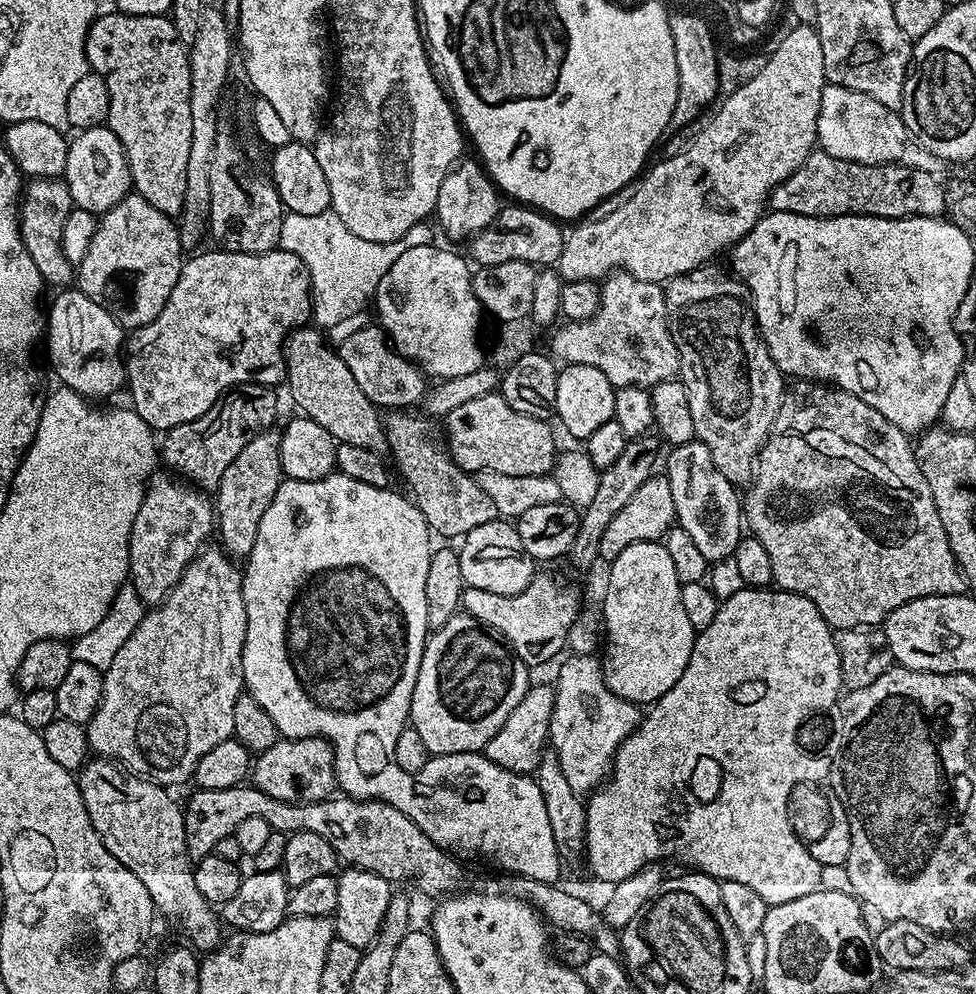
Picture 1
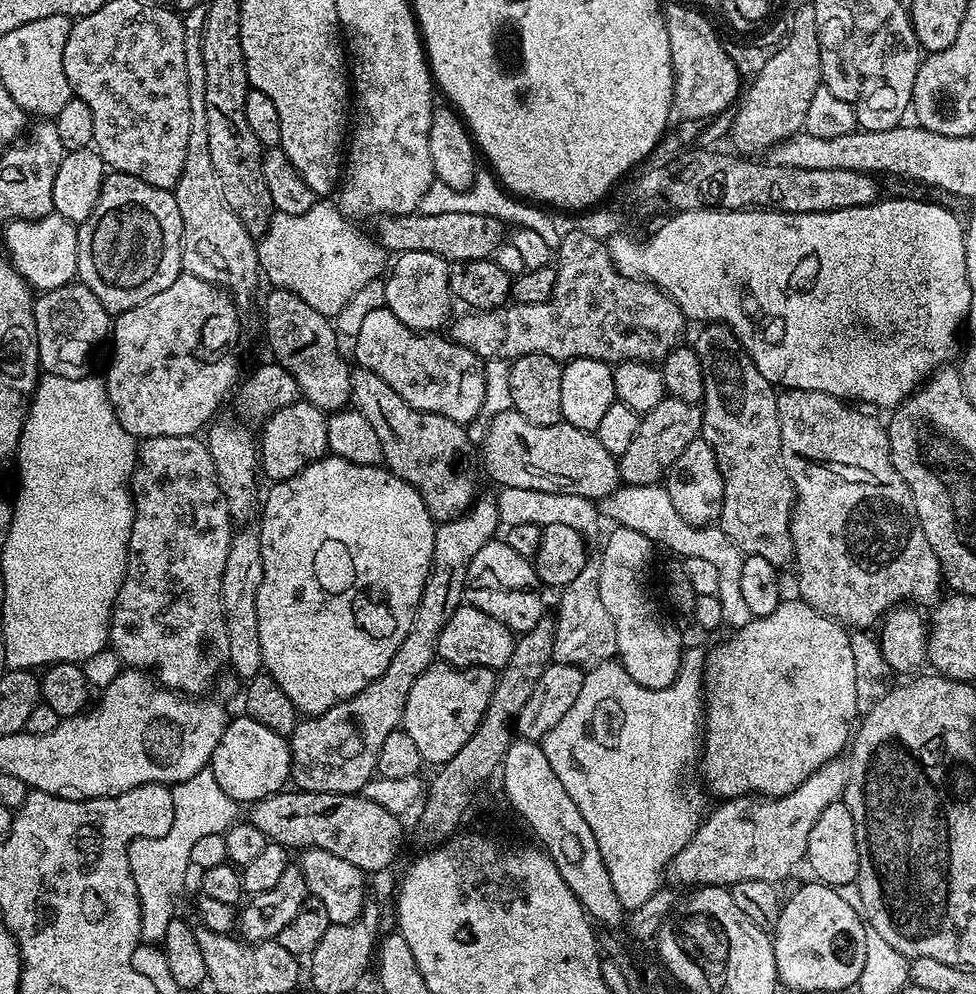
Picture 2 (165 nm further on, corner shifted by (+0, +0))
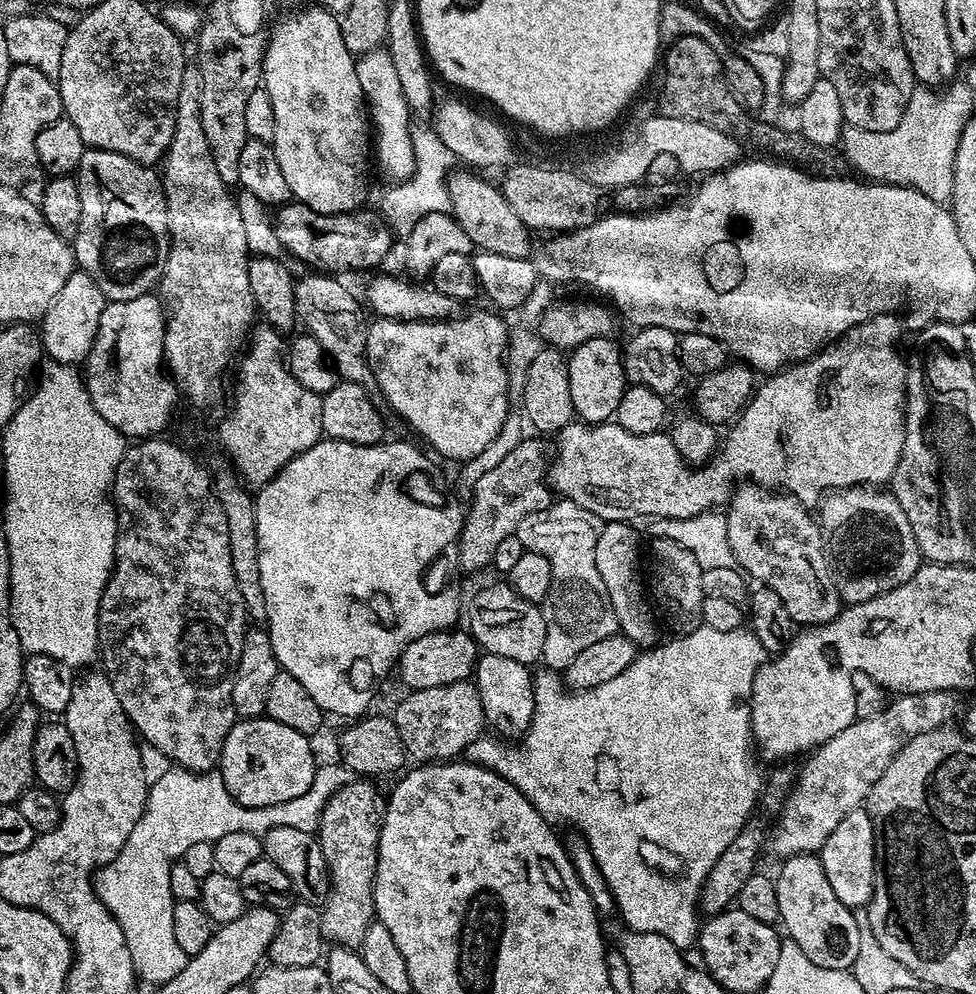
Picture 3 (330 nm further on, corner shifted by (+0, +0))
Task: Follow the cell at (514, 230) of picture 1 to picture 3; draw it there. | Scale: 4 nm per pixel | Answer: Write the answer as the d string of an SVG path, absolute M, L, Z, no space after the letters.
M299 202L281 204L274 212L274 225L280 247L285 253L297 256L304 264L313 264L313 269L323 270L328 274L344 274L340 272L360 272L363 268L376 268L388 256L392 248L394 233L379 211L357 210L342 214L322 214L310 210L310 206Z

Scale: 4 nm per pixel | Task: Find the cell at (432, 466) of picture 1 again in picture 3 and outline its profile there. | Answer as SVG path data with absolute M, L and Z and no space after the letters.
M312 274L304 276L294 283L294 306L299 323L304 324L303 331L312 336L322 346L328 359L336 370L337 377L346 382L354 382L366 391L377 391L376 379L368 365L368 354L364 351L368 337L369 317L364 317L365 305L361 297L356 296L343 284L343 279L332 274Z

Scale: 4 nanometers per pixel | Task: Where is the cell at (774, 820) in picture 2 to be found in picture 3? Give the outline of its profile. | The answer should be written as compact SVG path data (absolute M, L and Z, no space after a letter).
M917 692L915 694L897 695L897 700L885 703L882 711L870 718L857 718L853 720L842 734L834 734L826 743L821 744L807 757L804 769L795 777L792 791L784 801L775 817L776 825L770 828L770 852L779 858L789 856L807 856L819 853L820 848L830 838L830 833L850 814L850 810L861 807L867 801L870 790L878 778L886 770L892 759L918 734L928 732L931 728L939 728L944 720L956 708L957 697L951 692Z

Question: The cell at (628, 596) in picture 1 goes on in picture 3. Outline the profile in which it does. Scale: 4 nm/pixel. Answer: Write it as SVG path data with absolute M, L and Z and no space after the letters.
M623 520L607 521L598 534L598 546L594 546L594 566L598 566L598 574L602 574L602 582L610 594L610 602L618 618L619 635L630 638L637 649L648 650L661 636L656 629L657 617L653 605L646 595L645 585L644 588L640 585L640 576L636 573L636 551L640 548L640 536L632 528L635 527Z

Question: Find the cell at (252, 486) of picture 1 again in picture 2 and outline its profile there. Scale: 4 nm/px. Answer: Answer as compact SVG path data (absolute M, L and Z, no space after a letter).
M244 526L233 531L230 550L226 554L226 570L222 570L222 610L228 639L228 664L244 682L261 675L264 668L258 642L258 586L262 586L262 546L255 527Z

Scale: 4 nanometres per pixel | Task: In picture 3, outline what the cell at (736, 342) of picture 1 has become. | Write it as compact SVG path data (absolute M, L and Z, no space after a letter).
M744 482L733 491L726 505L726 515L730 550L734 550L740 571L753 581L756 579L757 585L774 590L774 594L782 598L793 625L825 624L840 613L842 601L836 589L835 575L830 574L830 556L824 547L824 535L820 532L817 517L802 502L771 488L763 488L761 484Z

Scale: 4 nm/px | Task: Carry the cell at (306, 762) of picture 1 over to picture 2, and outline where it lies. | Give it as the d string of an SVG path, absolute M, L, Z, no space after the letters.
M492 498L489 500L477 499L472 507L458 518L436 524L432 564L428 567L428 577L416 607L414 622L410 622L410 630L406 638L402 638L402 646L398 646L394 658L390 658L390 666L386 666L386 670L378 679L370 682L370 686L366 686L358 694L351 696L349 700L339 700L334 706L330 706L330 710L321 712L315 718L301 719L296 729L292 731L290 737L292 775L290 780L297 789L306 792L329 792L351 796L363 793L368 781L377 775L378 750L382 750L382 742L386 742L388 735L401 727L406 710L406 698L410 698L410 689L414 687L417 678L437 659L436 647L438 638L442 634L442 626L450 622L454 610L459 608L465 599L470 562L474 562L474 554L478 554L482 546L492 541L497 535L496 528L500 527L500 515L496 509L495 499Z

